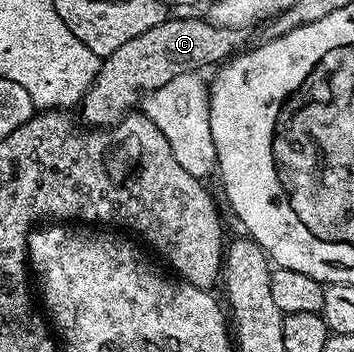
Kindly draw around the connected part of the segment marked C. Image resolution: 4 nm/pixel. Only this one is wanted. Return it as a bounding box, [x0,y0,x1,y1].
[79,16,250,129]

